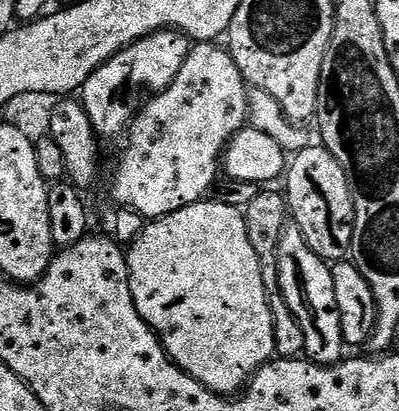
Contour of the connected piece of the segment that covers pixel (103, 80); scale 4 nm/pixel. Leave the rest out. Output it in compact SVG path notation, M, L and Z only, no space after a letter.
M164 28L160 32L143 36L141 40L135 40L130 46L114 54L114 58L98 66L98 70L94 70L90 78L86 78L84 87L78 93L78 99L83 104L97 137L104 139L105 136L108 140L115 136L123 137L142 107L144 92L155 94L168 89L174 78L178 78L178 70L182 70L193 47L193 41L183 32Z

